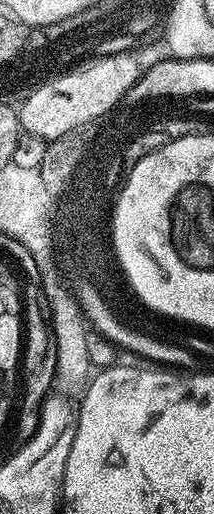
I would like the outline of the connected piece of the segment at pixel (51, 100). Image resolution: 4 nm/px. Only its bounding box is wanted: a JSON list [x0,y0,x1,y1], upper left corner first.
[19,51,143,141]

